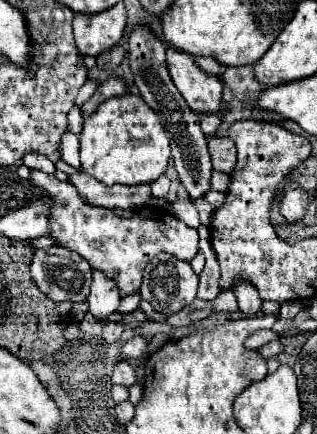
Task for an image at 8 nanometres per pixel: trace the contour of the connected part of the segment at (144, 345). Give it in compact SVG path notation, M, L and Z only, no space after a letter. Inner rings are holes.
M134 336L122 346L122 358L146 358L148 354L148 338Z

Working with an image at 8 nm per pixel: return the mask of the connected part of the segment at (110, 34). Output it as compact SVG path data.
M124 2L98 12L98 14L74 14L74 40L80 54L98 56L102 50L120 42L126 28Z

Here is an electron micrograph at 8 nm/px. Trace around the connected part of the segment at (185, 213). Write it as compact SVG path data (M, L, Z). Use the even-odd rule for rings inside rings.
M176 200L172 204L172 214L192 228L198 229L201 224L199 214L190 200Z

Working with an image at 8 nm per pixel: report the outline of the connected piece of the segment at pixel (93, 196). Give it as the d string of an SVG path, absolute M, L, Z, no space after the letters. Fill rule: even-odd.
M86 172L72 174L70 182L78 188L82 198L86 198L88 202L94 202L96 206L106 206L106 208L118 206L124 210L140 210L152 198L150 182L140 186L106 186L90 178Z

